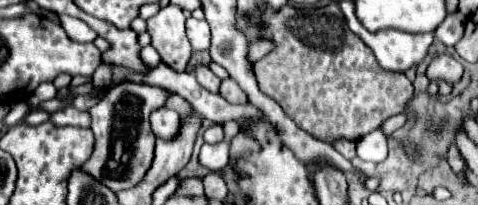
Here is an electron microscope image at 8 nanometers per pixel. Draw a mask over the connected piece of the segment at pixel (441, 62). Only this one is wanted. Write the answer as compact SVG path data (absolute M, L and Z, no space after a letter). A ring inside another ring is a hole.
M438 53L434 55L432 63L428 65L426 71L430 81L448 81L448 83L456 83L462 77L462 65L458 65L458 61L446 53Z

